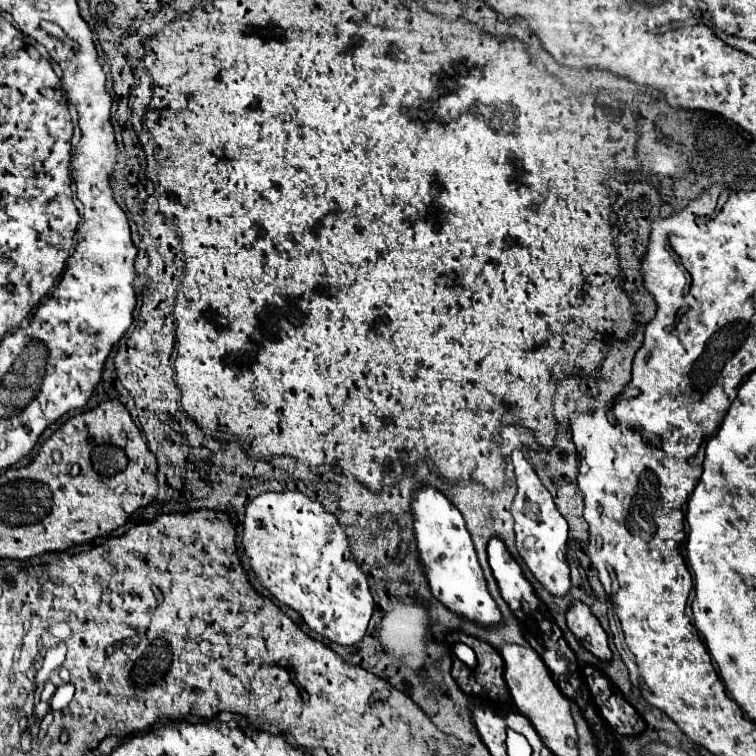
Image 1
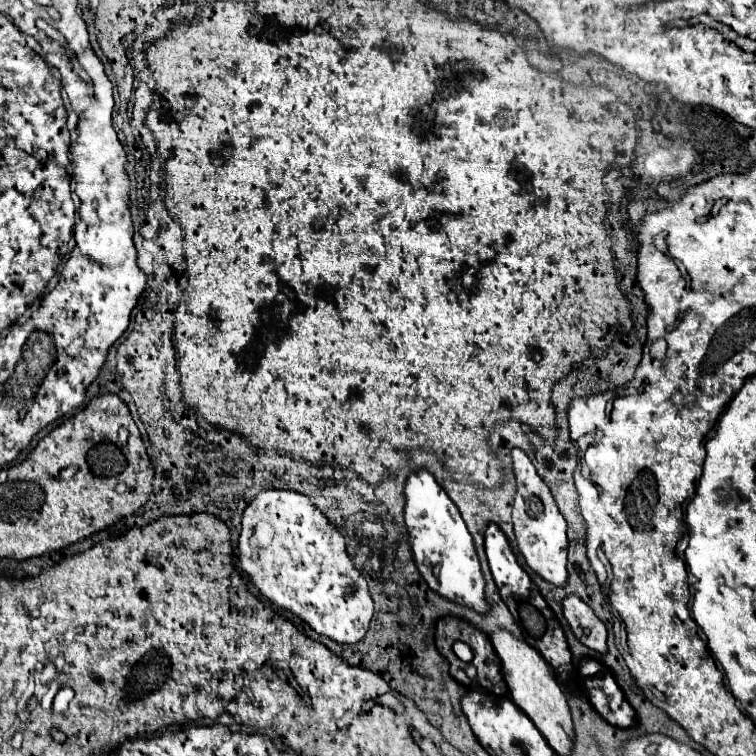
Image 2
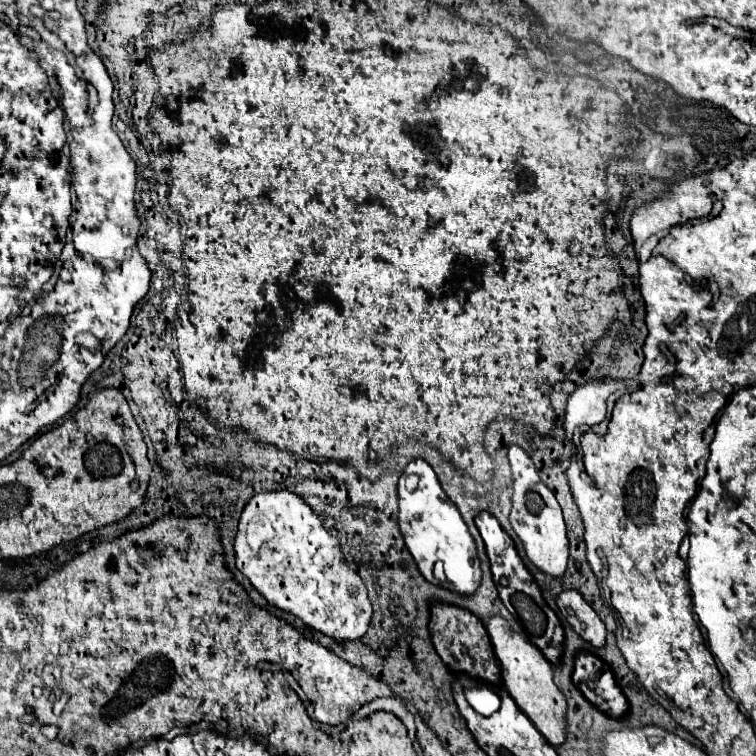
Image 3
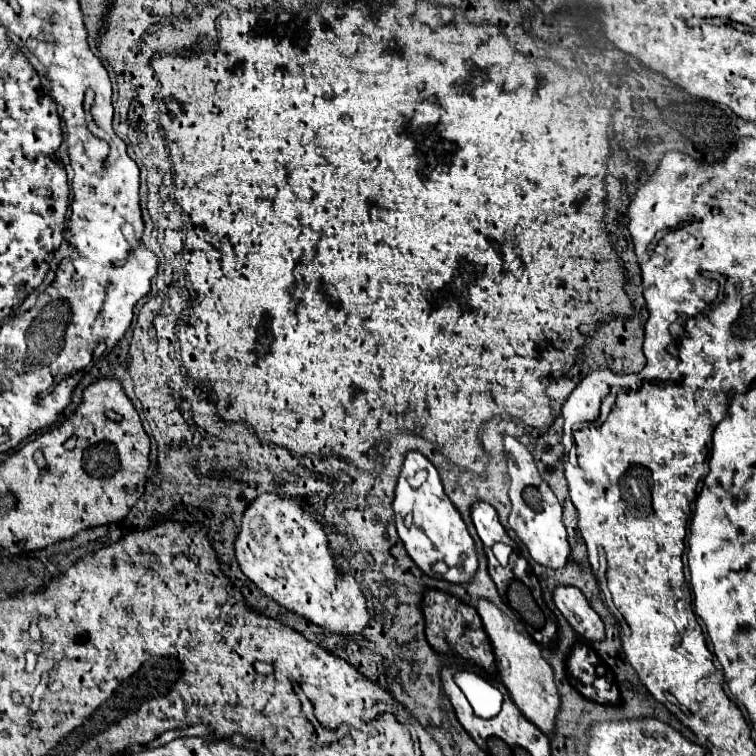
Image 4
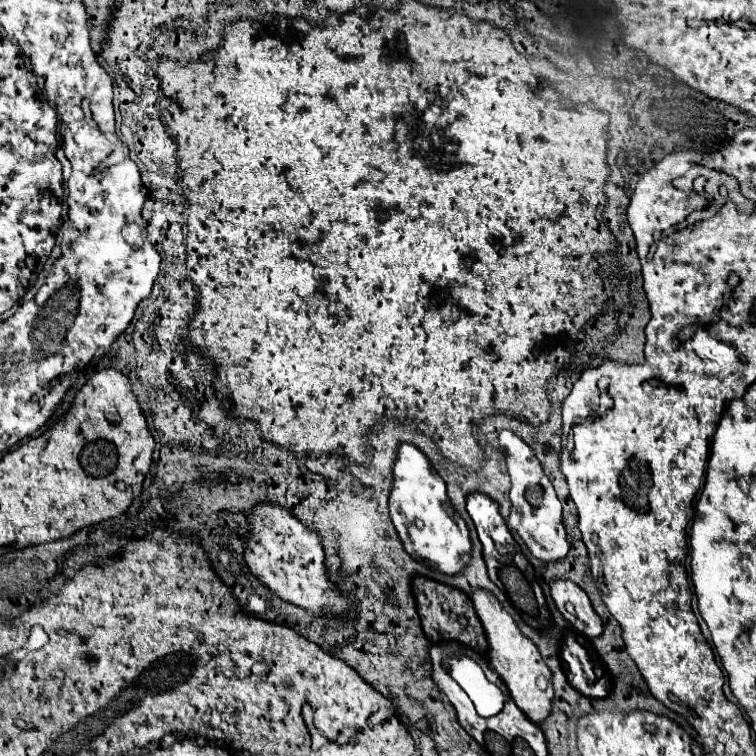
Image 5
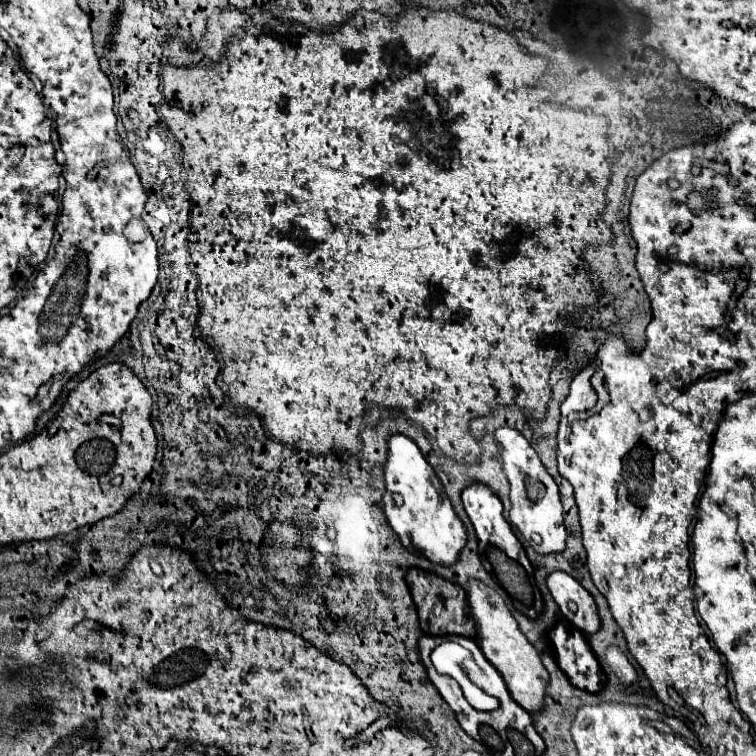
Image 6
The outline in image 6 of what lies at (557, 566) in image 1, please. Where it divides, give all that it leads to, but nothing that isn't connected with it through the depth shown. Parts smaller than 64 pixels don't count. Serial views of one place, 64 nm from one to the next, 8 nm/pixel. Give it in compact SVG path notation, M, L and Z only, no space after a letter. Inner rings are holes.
M502 426L494 432L494 440L500 448L502 468L510 482L510 500L512 500L510 522L522 532L522 536L536 552L540 554L562 552L566 546L564 544L566 530L564 530L564 518L562 518L562 502L560 502L560 494L554 478L546 472L534 448L518 430Z

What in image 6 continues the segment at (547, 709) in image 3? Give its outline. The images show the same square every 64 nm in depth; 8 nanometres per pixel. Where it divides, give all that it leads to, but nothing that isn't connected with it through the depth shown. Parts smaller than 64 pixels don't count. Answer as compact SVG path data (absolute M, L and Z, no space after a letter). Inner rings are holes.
M472 578L468 580L468 604L472 610L472 618L476 622L476 638L480 644L480 650L488 658L492 666L498 668L500 676L504 678L510 696L528 712L534 712L542 706L542 698L546 694L546 684L548 684L548 672L540 662L540 656L536 648L526 640L526 636L520 632L514 616L510 614L506 602L502 596L486 586L484 582Z

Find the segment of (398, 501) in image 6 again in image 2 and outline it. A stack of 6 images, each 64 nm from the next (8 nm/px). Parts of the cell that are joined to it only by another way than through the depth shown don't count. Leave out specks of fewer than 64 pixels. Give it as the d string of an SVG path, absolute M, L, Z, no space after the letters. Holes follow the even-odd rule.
M418 468L408 476L404 486L404 496L406 496L406 506L404 506L406 532L410 536L412 554L422 578L434 592L484 614L488 610L488 604L484 600L484 576L476 556L474 540L456 504L448 498L448 494L440 488L440 484L426 468ZM434 564L442 566L438 580L432 574Z

